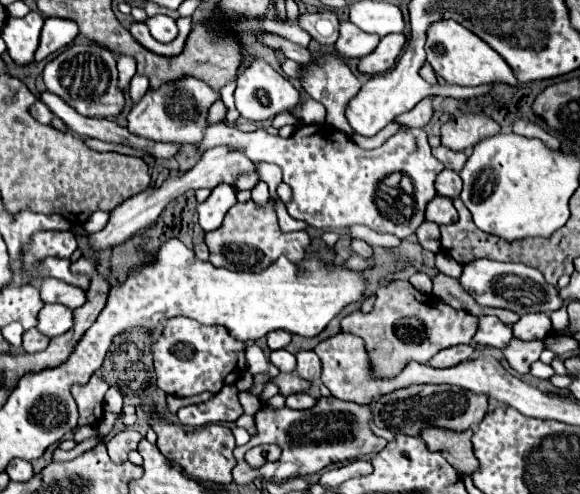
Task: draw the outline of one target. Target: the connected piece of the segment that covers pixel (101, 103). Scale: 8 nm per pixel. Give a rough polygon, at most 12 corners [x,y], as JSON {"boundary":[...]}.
{"boundary":[[70,46],[44,72],[46,90],[82,116],[124,106],[116,58]]}

